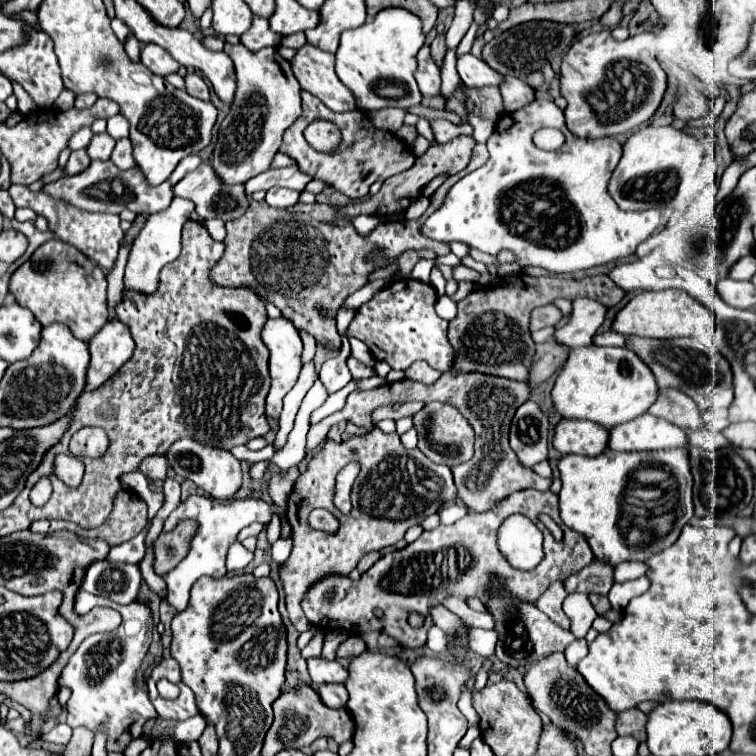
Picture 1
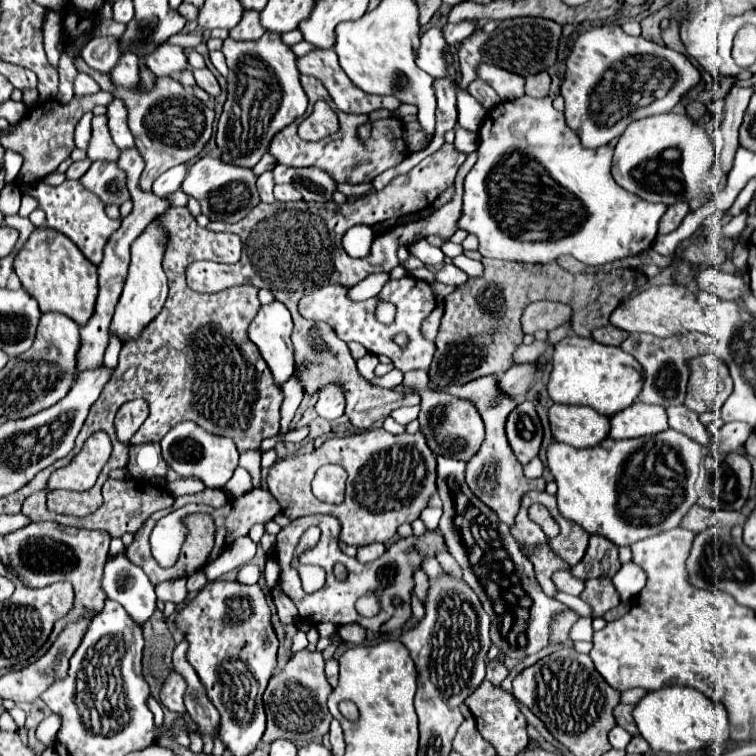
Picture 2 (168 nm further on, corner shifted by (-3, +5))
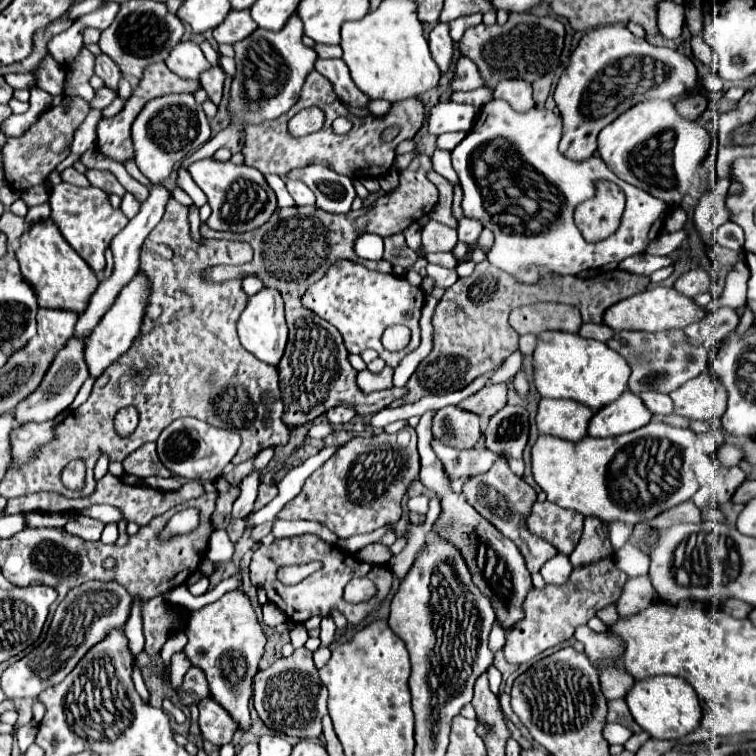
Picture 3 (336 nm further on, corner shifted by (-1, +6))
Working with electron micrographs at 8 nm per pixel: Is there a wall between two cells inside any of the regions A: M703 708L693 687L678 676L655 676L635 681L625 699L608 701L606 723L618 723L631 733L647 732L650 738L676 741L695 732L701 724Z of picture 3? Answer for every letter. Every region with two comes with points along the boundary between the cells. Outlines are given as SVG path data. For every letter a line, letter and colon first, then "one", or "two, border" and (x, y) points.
A: two, border (625, 699), (634, 721), (642, 730)

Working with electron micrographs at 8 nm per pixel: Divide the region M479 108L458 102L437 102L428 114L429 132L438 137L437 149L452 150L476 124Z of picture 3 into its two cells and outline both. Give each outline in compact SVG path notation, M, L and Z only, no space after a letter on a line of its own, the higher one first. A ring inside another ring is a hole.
M437 102L428 114L429 132L434 136L464 131L468 132L476 124L479 108L458 102Z
M458 131L441 134L438 136L438 143L436 144L437 149L452 150L464 140L464 136L467 136L467 132Z

